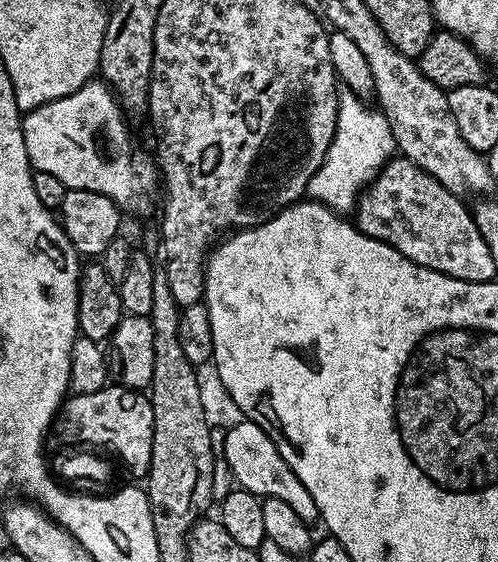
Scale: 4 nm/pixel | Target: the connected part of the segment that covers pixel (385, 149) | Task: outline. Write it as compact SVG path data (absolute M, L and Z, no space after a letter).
M346 90L338 97L338 117L332 142L328 146L328 154L324 154L324 162L316 174L312 174L312 182L308 182L306 196L317 204L328 206L339 214L353 213L359 196L366 186L378 176L387 162L395 155L396 145L392 126L381 110L369 108L363 97Z

